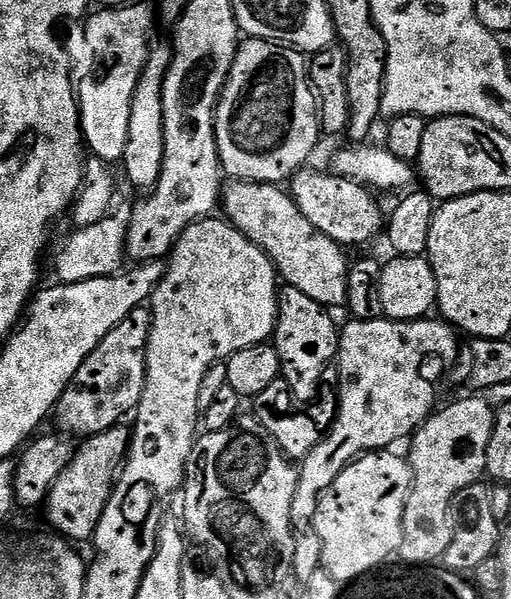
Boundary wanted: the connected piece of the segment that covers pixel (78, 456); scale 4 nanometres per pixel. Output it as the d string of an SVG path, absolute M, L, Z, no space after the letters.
M117 425L107 432L85 438L75 448L72 460L62 469L58 481L50 489L42 504L42 511L48 514L48 523L57 536L69 541L91 540L98 529L98 521L112 496L118 472L127 456L130 444L130 431L124 425Z

